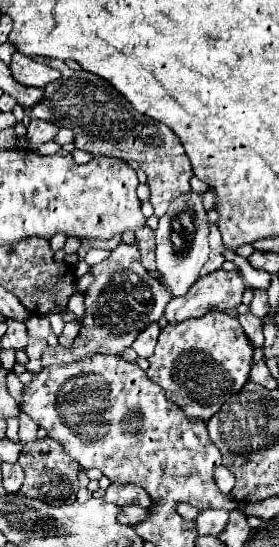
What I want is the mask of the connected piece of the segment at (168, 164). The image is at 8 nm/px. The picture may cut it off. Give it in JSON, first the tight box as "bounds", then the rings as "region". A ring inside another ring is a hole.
{"bounds":[30,60,194,218],"region":[[[52,60],[54,68],[62,72],[58,82],[50,82],[44,88],[44,98],[38,106],[30,108],[32,118],[40,118],[46,122],[56,122],[56,126],[72,128],[74,146],[98,156],[110,156],[120,160],[134,160],[148,176],[150,186],[150,202],[154,206],[154,214],[160,218],[166,214],[168,204],[184,192],[190,192],[188,180],[194,176],[192,164],[184,152],[180,138],[164,124],[136,112],[130,102],[106,80],[86,70],[70,70],[64,62]]]}

